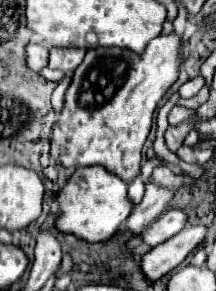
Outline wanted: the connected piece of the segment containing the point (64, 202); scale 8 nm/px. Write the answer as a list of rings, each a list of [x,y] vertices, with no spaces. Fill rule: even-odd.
[[[99,164],[79,168],[61,188],[59,202],[61,216],[55,220],[55,228],[61,232],[71,232],[87,242],[109,240],[133,212],[133,202],[127,196],[127,182]]]

